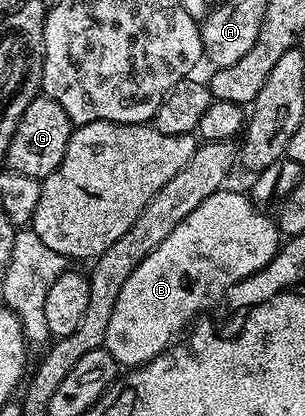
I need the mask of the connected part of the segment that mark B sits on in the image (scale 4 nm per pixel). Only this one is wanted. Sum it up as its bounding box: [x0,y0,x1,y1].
[103,188,281,368]

